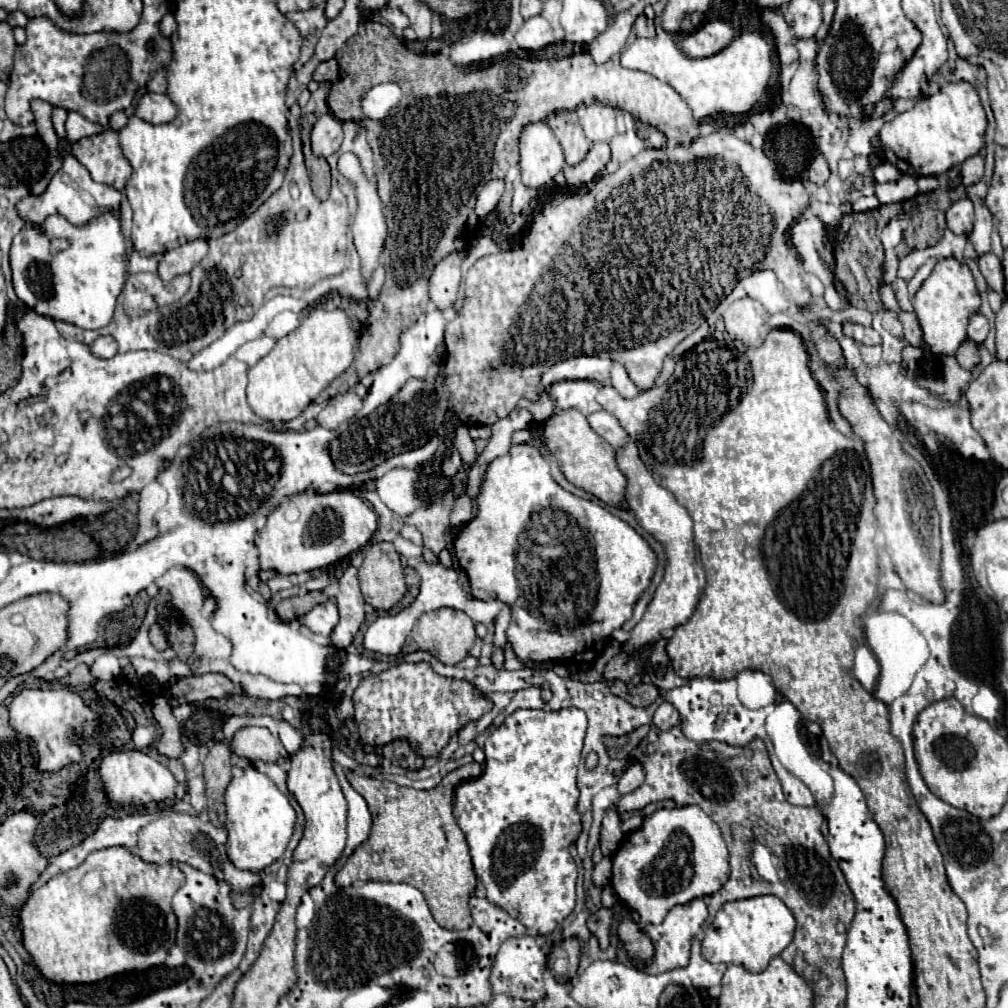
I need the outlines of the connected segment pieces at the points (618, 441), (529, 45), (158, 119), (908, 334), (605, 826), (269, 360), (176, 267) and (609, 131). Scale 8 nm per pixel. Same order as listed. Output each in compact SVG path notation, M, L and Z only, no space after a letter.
M604 409L592 413L592 415L588 417L588 423L590 423L590 427L592 427L600 437L604 437L614 449L618 449L618 447L622 447L622 445L626 445L626 443L630 441L630 435L622 429L620 421L618 421L614 415L610 415L608 411L604 411Z
M536 15L536 17L530 17L528 21L524 21L524 25L520 27L520 31L516 34L516 43L522 47L522 49L542 49L550 43L556 41L554 37L554 31L550 27L550 23Z
M146 93L140 97L138 107L136 107L136 115L152 125L160 125L160 123L170 123L176 117L178 109L176 105L170 101L168 95L158 95L158 93Z
M898 311L898 317L904 325L904 339L914 345L914 347L922 347L922 329L918 325L918 319L914 313L904 313L904 311Z
M608 809L606 817L602 819L602 835L600 835L600 847L602 847L602 853L604 855L612 855L616 853L616 849L620 847L622 839L624 839L624 833L620 829L620 815L616 809Z
M314 307L302 325L278 339L274 349L248 371L246 399L250 409L264 421L290 421L298 417L354 359L358 335L350 329L342 309L324 311Z
M194 239L188 241L172 251L166 251L160 259L160 267L158 273L164 281L174 279L178 275L190 273L192 267L196 267L208 253L208 243L204 239Z
M584 105L578 109L580 125L590 141L612 141L616 135L616 119L610 117L608 107L604 105Z

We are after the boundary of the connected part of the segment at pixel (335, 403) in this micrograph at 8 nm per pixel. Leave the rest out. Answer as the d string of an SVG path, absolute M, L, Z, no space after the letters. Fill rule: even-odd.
M352 391L332 399L316 417L318 425L322 425L324 429L338 429L342 423L350 421L358 411L362 409L362 399L358 395L354 395Z

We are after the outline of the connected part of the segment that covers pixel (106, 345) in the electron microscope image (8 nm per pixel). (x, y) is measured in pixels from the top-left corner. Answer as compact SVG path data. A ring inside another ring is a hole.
M100 335L100 337L92 343L90 351L92 351L94 357L110 359L110 357L114 357L114 355L118 353L118 345L116 345L116 339L114 339L114 337L110 337L110 335Z

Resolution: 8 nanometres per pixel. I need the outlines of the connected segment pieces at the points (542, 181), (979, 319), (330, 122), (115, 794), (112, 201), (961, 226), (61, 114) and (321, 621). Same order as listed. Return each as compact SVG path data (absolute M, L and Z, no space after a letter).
M538 121L524 127L520 137L522 183L530 189L544 189L564 169L564 153L552 129Z
M976 313L972 319L970 319L970 325L968 325L968 339L972 339L974 343L982 343L984 339L986 339L986 335L988 335L988 321L986 321L986 317L984 315L980 315L980 313Z
M332 113L320 115L312 129L312 153L316 157L328 157L340 149L342 123Z
M114 751L102 759L100 765L102 783L116 803L122 805L144 805L166 799L166 784L175 784L175 778L164 765L140 751Z
M69 154L63 159L60 170L52 177L48 189L42 195L38 195L38 197L30 195L30 197L22 199L18 203L18 211L20 211L20 215L26 221L32 221L32 223L42 223L48 215L60 213L70 223L82 225L88 219L92 219L94 215L102 213L104 209L118 209L120 201L122 201L122 193L120 191L116 191L116 189L112 189L108 185L92 181L88 169L82 167L78 160L72 154Z
M960 199L952 203L952 207L946 211L946 225L956 235L968 235L972 231L974 221L974 205L970 199Z
M54 109L54 113L52 113L52 125L54 125L54 131L56 131L56 135L62 139L62 137L66 137L66 131L64 131L64 123L66 123L66 111L64 109Z
M332 599L316 605L312 611L308 611L304 615L304 625L310 631L320 633L324 637L330 635L330 631L336 627L336 623L338 623L338 609L336 609L336 603Z

